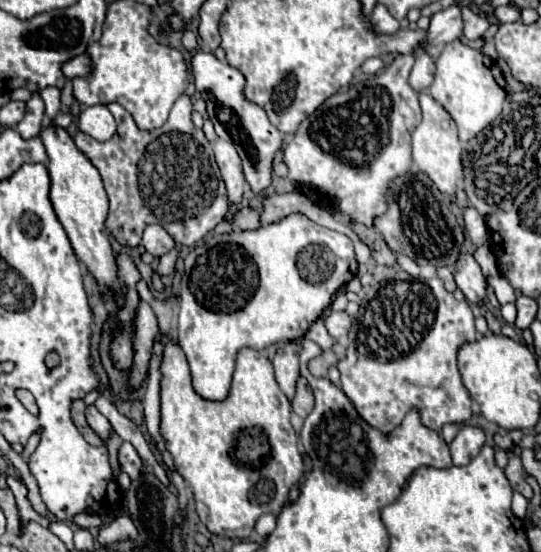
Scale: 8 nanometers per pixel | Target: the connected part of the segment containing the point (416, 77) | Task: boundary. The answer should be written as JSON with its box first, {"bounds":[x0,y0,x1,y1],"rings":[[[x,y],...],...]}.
{"bounds":[410,52,434,92],"rings":[[[420,52],[410,72],[410,86],[416,92],[422,92],[432,84],[432,80],[434,80],[434,62],[426,52]]]}

